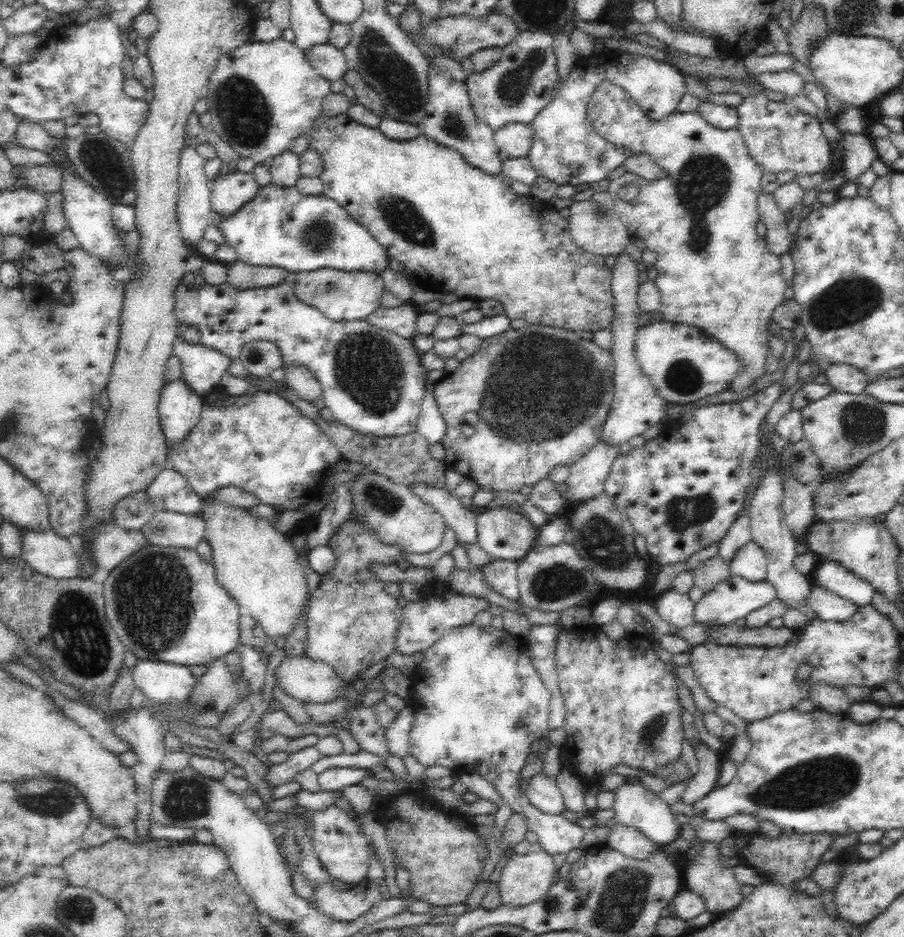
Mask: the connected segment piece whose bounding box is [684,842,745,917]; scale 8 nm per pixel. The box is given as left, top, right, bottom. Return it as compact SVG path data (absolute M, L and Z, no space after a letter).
M705 842L702 853L685 868L684 880L690 891L699 894L705 902L705 910L716 917L736 910L744 900L741 884L736 881L733 868L725 868L719 862L719 844Z

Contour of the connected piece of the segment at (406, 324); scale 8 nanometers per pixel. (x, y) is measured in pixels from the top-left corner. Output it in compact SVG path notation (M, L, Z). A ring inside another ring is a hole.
M402 303L390 308L378 307L365 319L373 326L412 340L416 336L416 317L419 312L414 303Z

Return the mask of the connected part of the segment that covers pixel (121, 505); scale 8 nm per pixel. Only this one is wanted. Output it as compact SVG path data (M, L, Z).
M147 491L134 492L116 502L112 520L126 530L141 530L158 510Z

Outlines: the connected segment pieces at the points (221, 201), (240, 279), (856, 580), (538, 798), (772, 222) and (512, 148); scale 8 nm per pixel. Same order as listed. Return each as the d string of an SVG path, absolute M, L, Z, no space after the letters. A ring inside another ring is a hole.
M239 171L216 174L209 182L211 209L221 218L236 214L244 204L248 204L259 190L252 173Z
M237 260L227 270L227 283L238 290L250 290L280 284L286 274L278 266L252 266Z
M824 560L809 575L815 586L820 586L862 607L871 604L875 590L863 578L844 568L839 562Z
M542 772L530 777L526 788L526 796L532 807L550 815L562 815L566 806L555 780Z
M761 192L757 198L757 209L760 219L766 225L764 239L767 249L777 255L789 252L791 239L786 217L783 212L780 212L773 194Z
M514 122L498 128L494 140L501 155L510 158L526 157L529 153L534 130L528 124Z

